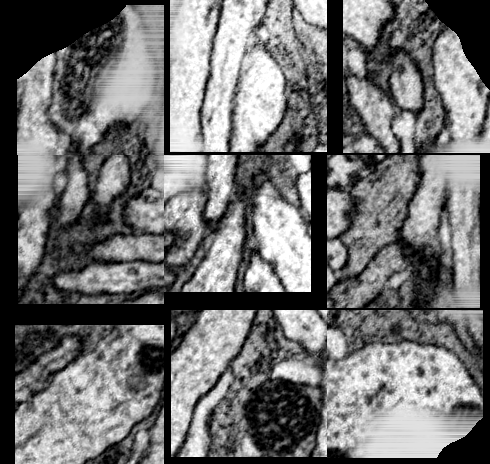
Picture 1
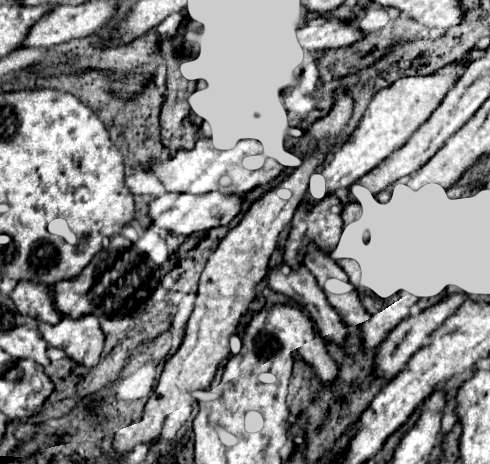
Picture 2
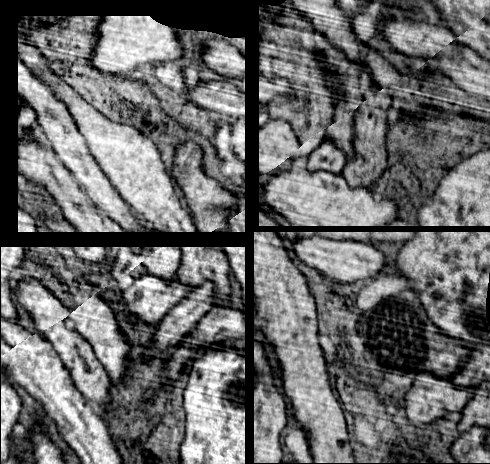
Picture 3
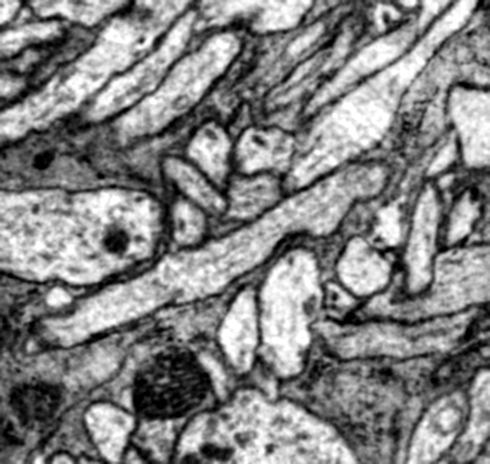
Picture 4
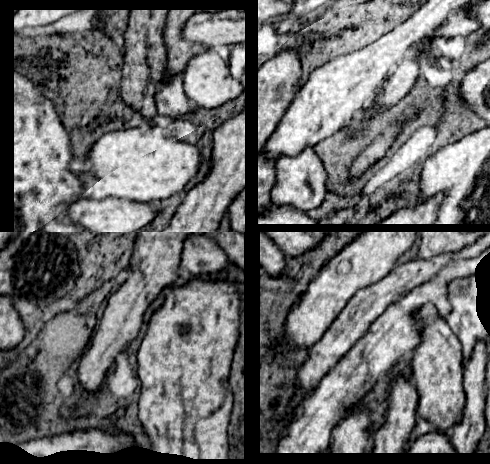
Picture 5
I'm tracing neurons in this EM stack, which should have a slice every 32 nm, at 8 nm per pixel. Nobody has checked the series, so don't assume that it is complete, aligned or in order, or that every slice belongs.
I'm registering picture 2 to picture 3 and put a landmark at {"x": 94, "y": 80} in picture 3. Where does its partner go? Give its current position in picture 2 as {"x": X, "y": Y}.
{"x": 446, "y": 35}

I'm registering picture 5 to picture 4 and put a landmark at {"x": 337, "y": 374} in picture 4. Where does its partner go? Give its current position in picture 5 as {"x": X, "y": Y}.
{"x": 104, "y": 102}

